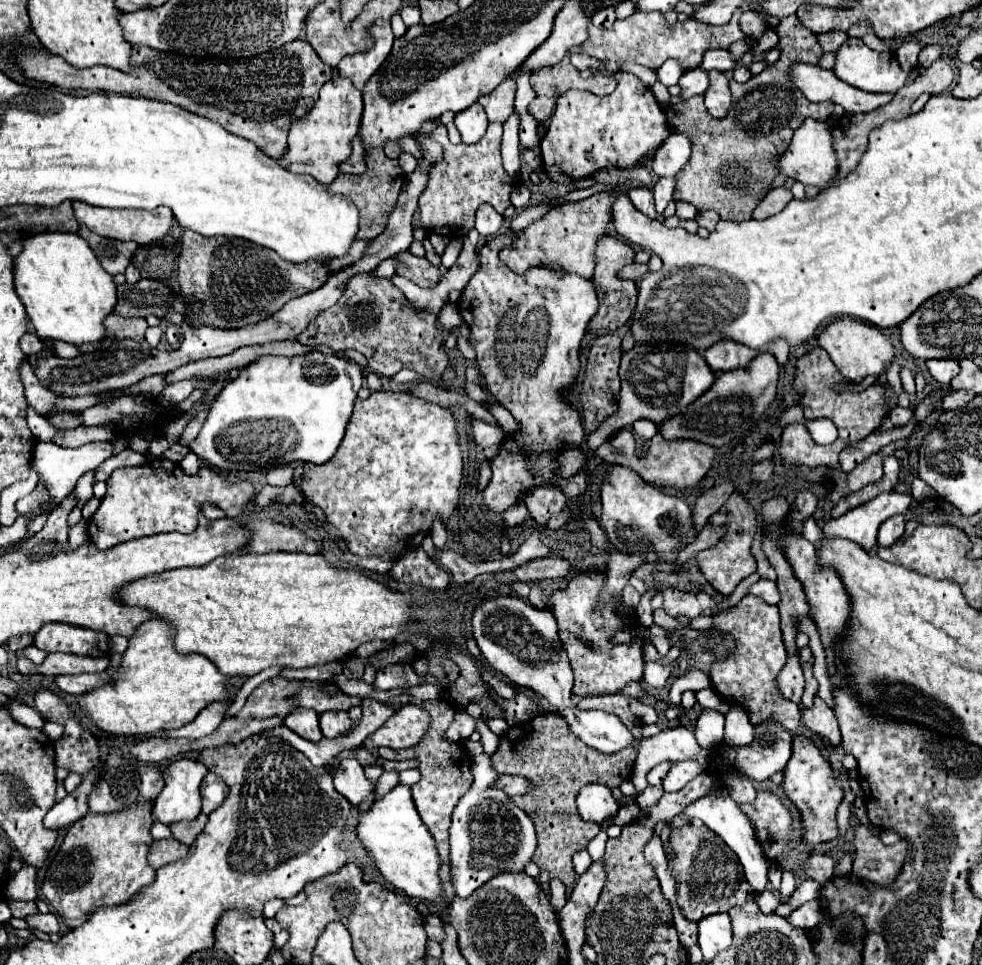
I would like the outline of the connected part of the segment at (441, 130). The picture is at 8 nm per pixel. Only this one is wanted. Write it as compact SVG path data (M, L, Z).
M489 123L489 129L485 137L475 145L453 145L447 139L447 129L443 125L437 125L427 137L431 141L437 141L443 147L443 159L433 163L429 171L427 187L419 199L419 223L423 229L429 229L433 233L439 233L443 237L465 237L469 229L475 227L475 213L479 205L489 203L495 207L497 213L503 213L511 201L511 191L515 185L519 185L521 173L509 175L505 173L503 161L501 161L501 123Z

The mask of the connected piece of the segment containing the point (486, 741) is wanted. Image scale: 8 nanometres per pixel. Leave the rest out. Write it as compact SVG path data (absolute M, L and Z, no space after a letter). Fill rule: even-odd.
M477 723L477 731L481 733L481 745L483 745L485 753L493 753L499 745L499 737L495 733L491 733L485 723Z

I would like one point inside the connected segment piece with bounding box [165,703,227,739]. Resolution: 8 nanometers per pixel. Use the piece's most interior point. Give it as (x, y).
(208, 720)

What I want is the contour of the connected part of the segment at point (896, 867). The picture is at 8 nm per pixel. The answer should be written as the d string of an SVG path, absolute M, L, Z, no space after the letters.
M859 825L855 831L853 875L881 887L889 887L901 873L907 855L909 843L905 839L887 847L873 837L867 827Z

